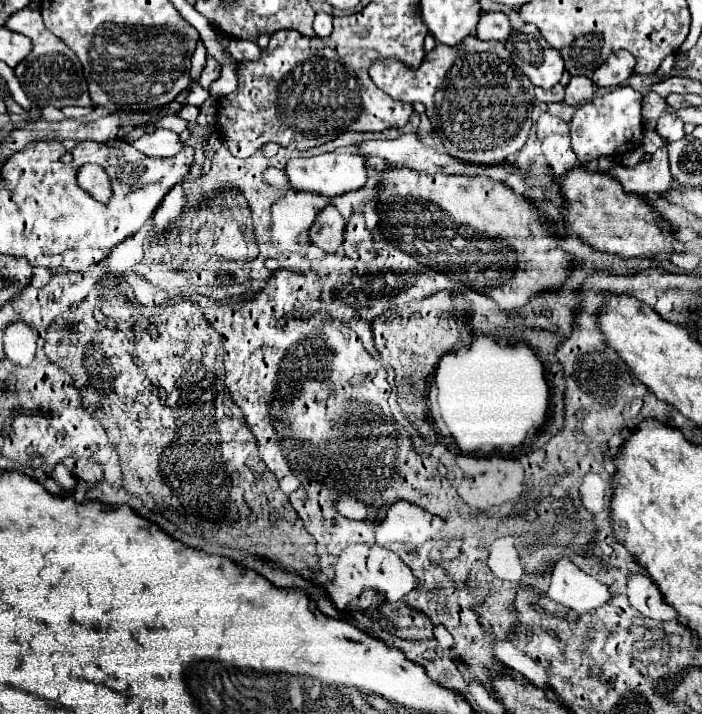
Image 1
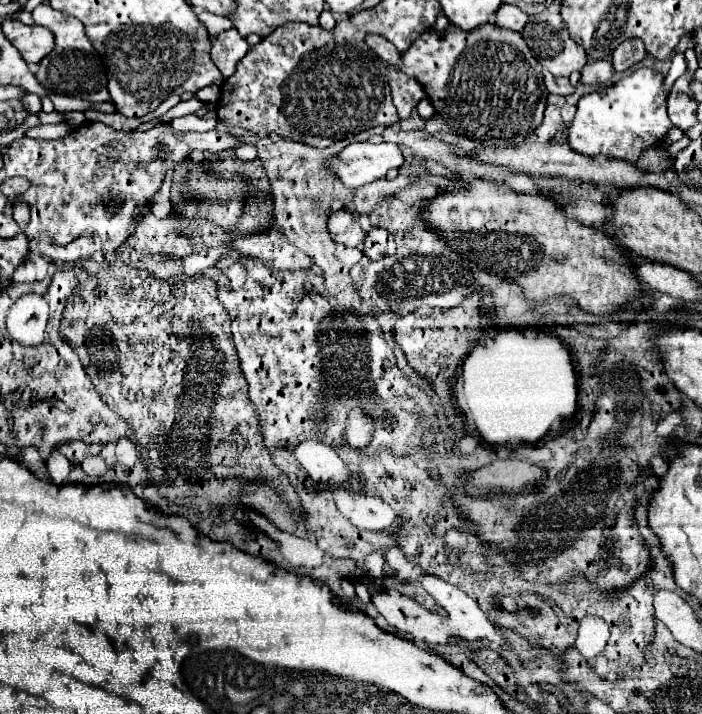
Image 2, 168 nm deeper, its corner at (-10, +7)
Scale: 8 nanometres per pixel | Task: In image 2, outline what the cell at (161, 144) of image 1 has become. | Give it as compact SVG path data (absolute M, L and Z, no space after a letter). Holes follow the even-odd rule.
M206 112L204 116L198 114L188 114L182 118L176 118L170 122L174 132L206 132L206 130L214 130L216 128L216 112Z

